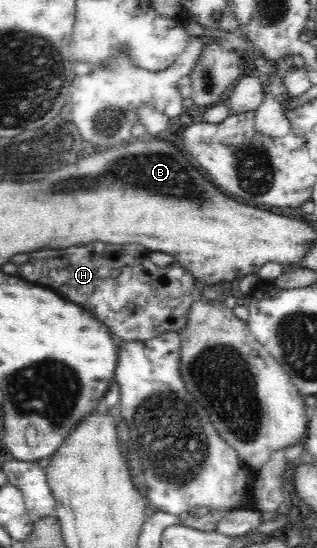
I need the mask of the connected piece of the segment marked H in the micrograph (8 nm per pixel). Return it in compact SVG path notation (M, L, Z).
M101 242L67 249L44 249L30 253L32 259L28 261L28 265L18 267L16 275L34 285L38 283L37 286L50 289L64 300L82 308L105 325L109 335L117 341L146 341L164 332L182 330L188 318L190 303L201 299L200 292L204 286L196 284L194 278L176 264L168 268L156 267L150 262L150 253L137 244L118 247Z

